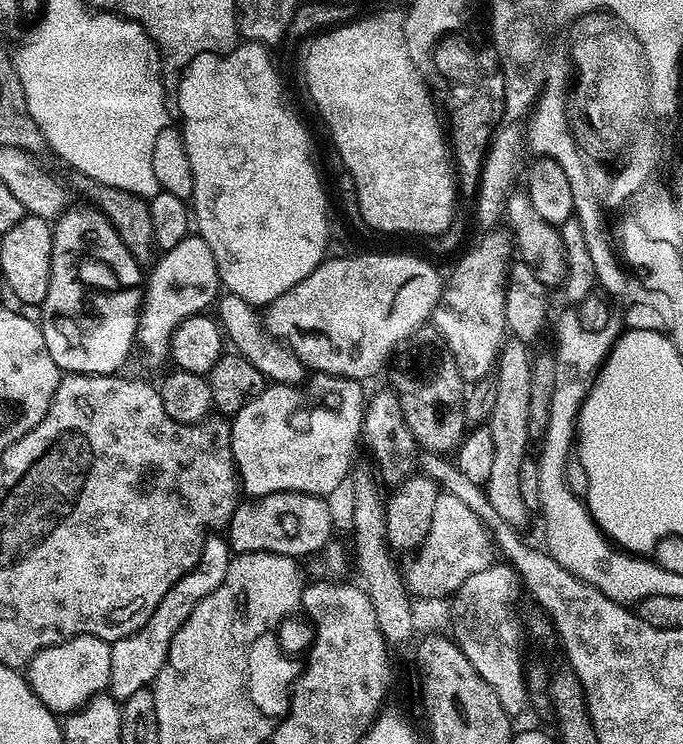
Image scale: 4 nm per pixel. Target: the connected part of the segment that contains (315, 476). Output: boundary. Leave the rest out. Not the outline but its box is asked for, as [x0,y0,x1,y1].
[231,374,366,498]

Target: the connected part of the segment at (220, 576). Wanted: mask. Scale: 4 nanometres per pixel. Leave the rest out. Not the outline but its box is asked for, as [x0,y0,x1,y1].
[110,534,233,702]

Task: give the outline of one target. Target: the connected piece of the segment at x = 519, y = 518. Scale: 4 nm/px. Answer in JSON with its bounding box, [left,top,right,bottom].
[486,338,533,530]

